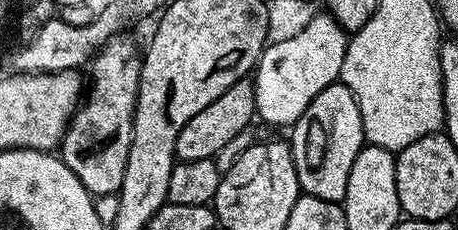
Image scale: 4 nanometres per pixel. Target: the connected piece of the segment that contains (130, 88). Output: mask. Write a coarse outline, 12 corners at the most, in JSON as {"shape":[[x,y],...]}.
{"shape":[[93,55],[59,157],[94,197],[120,192],[142,56]]}

